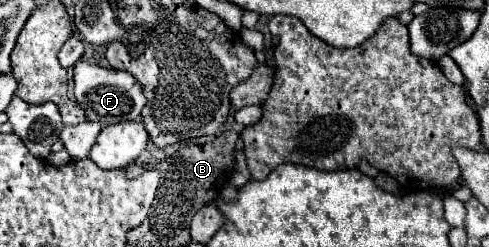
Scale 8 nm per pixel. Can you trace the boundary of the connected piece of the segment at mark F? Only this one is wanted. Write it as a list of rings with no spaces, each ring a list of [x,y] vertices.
[[[79,61],[75,65],[75,99],[87,113],[87,119],[99,121],[101,125],[121,123],[121,121],[137,121],[141,109],[145,107],[147,99],[143,95],[141,83],[127,71],[105,69],[97,63]]]

